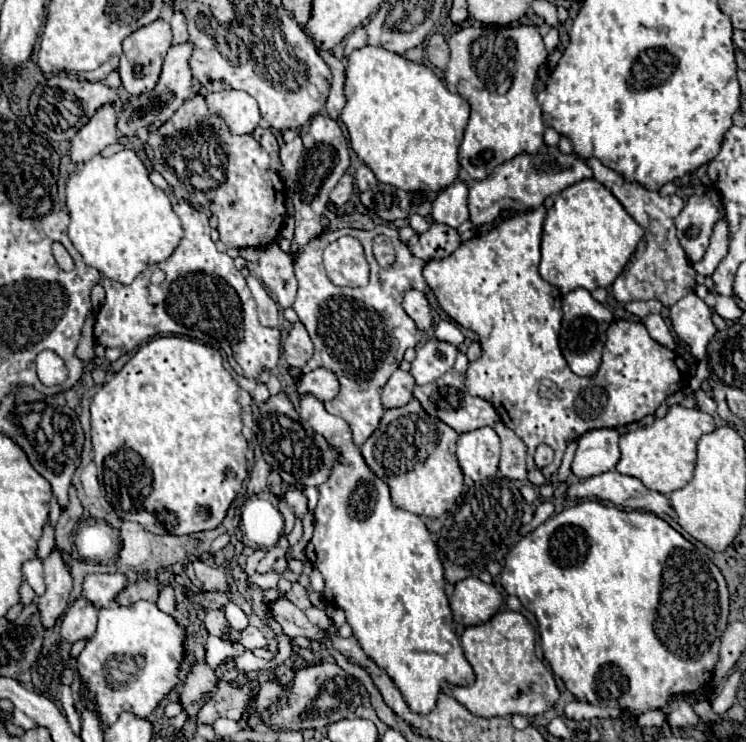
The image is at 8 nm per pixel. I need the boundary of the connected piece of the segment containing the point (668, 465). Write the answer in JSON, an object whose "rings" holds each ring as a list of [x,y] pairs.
{"rings":[[[672,406],[668,414],[660,420],[654,420],[654,424],[642,426],[638,430],[632,430],[620,436],[622,456],[616,470],[620,474],[638,478],[648,490],[670,494],[692,480],[694,464],[696,464],[696,444],[702,434],[708,434],[714,430],[716,430],[716,424],[710,414],[700,410],[690,410],[684,406]]]}

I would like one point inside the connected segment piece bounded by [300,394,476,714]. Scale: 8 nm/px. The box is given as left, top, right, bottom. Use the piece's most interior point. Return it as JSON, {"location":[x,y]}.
{"location":[380,566]}

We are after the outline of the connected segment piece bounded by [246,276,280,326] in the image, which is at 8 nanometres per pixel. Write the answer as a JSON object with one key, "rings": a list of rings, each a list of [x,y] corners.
{"rings":[[[248,276],[246,278],[248,288],[258,304],[258,314],[260,314],[260,324],[262,326],[278,326],[280,324],[280,312],[278,312],[278,304],[270,298],[270,294],[264,290],[264,286],[254,278]]]}

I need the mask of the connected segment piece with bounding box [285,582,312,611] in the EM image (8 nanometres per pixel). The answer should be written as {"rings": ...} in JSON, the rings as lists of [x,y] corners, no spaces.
{"rings":[[[298,582],[292,584],[285,597],[303,611],[312,606],[308,597],[308,591]]]}

